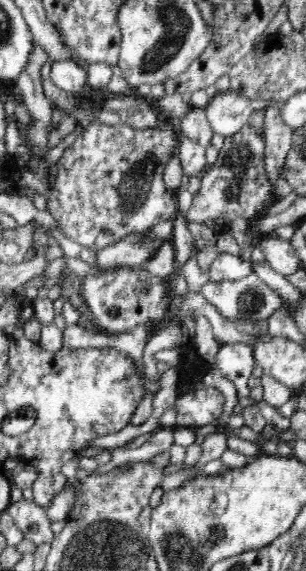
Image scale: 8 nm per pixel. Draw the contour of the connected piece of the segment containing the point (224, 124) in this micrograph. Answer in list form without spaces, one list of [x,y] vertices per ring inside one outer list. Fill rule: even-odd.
[[[228,90],[216,93],[207,100],[204,107],[211,129],[216,134],[228,137],[249,124],[250,114],[254,110],[266,110],[269,106],[278,104],[280,104],[278,100],[250,100]]]

